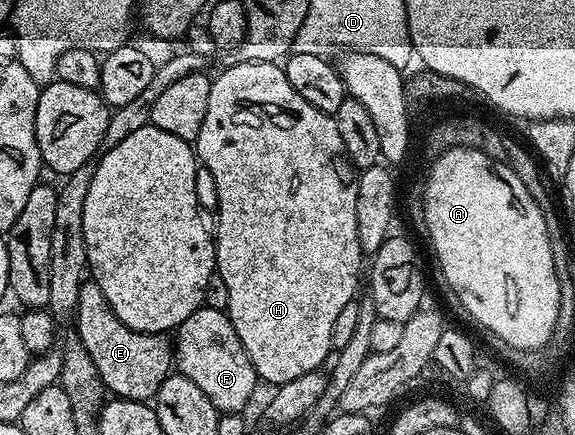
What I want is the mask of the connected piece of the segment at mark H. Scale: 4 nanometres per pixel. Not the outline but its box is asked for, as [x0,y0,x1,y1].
[195,62,363,386]

